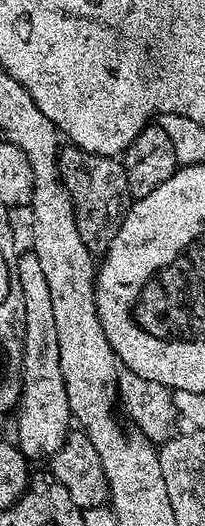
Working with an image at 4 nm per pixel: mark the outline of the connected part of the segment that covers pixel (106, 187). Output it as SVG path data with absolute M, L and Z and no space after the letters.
M70 144L64 147L56 151L56 173L74 214L77 232L81 232L81 240L85 240L96 255L106 255L113 244L117 244L124 223L128 222L139 201L133 194L129 173L122 162L106 162Z

